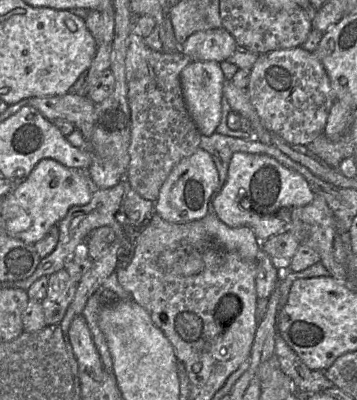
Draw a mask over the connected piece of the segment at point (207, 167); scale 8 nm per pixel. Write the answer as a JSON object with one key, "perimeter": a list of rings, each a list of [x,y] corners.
{"perimeter":[[[200,147],[181,159],[171,170],[160,188],[154,204],[154,213],[171,223],[200,220],[208,213],[208,203],[218,183],[218,171],[211,155]]]}

